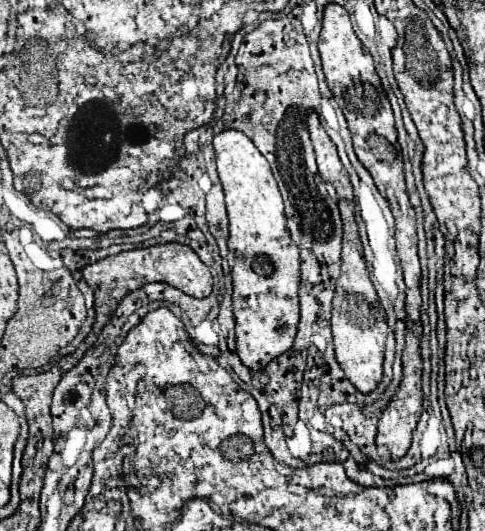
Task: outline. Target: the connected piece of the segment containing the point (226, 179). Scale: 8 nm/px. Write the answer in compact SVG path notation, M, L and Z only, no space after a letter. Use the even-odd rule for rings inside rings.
M228 129L214 135L214 149L230 217L228 249L236 257L232 267L236 353L246 367L260 371L288 351L296 337L300 319L300 251L286 229L284 203L272 169L250 137Z

